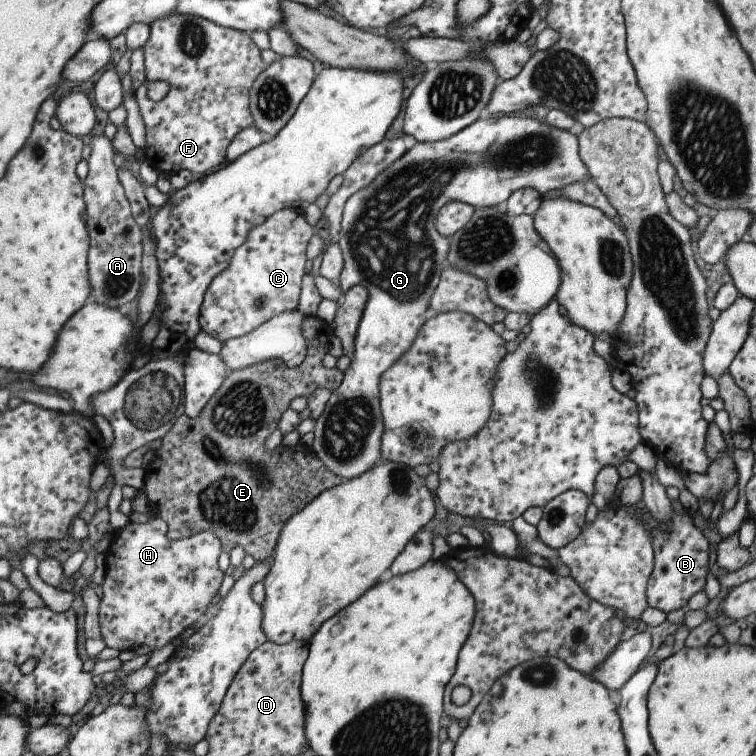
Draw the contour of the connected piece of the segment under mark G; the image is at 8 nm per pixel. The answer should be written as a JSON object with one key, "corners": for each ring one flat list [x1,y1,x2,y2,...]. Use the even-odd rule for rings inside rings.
{"corners":[[497,116,497,118,478,118,475,122,468,124,465,128,455,134,448,136,446,139,438,141,416,142,411,148,407,149,400,157,397,157,391,164,381,169,378,175,375,175,371,182,368,182,363,188,357,189,351,196,344,200,342,215,340,218,339,228,336,234,335,243,342,254,343,264,339,273,339,282,341,284,363,285,367,291,365,304,363,305,361,316,359,317,357,328,354,334,353,354,350,356,347,368,342,372,341,382,334,388,326,400,321,416,314,422,313,442,309,448,311,452,319,459,333,474,343,478,353,478,361,472,365,472,375,463,381,462,378,453,378,444,382,435,383,423,378,409,378,382,381,373,396,363,400,356,406,352,409,345,412,345,417,329,425,320,425,310,430,304,430,296,435,290,438,283,440,272,448,266,446,254,448,251,448,242,441,238,435,228,435,219,437,211,449,201,463,201,464,196,509,196,514,190,527,187,536,190,541,196,545,193,561,190,564,186,591,180,583,161,578,155,578,144,576,136,568,132,553,128,545,123,539,123,535,119,519,118,517,116]]}

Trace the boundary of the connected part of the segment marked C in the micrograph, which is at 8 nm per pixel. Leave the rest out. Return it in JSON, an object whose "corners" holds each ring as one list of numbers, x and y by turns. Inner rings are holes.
{"corners":[[290,208,274,212,259,226,250,229,245,242,232,254,228,267,211,280,204,292,198,318,200,330,222,343,255,330,274,316,299,308,305,246,312,234,313,227,307,224,302,212]]}

